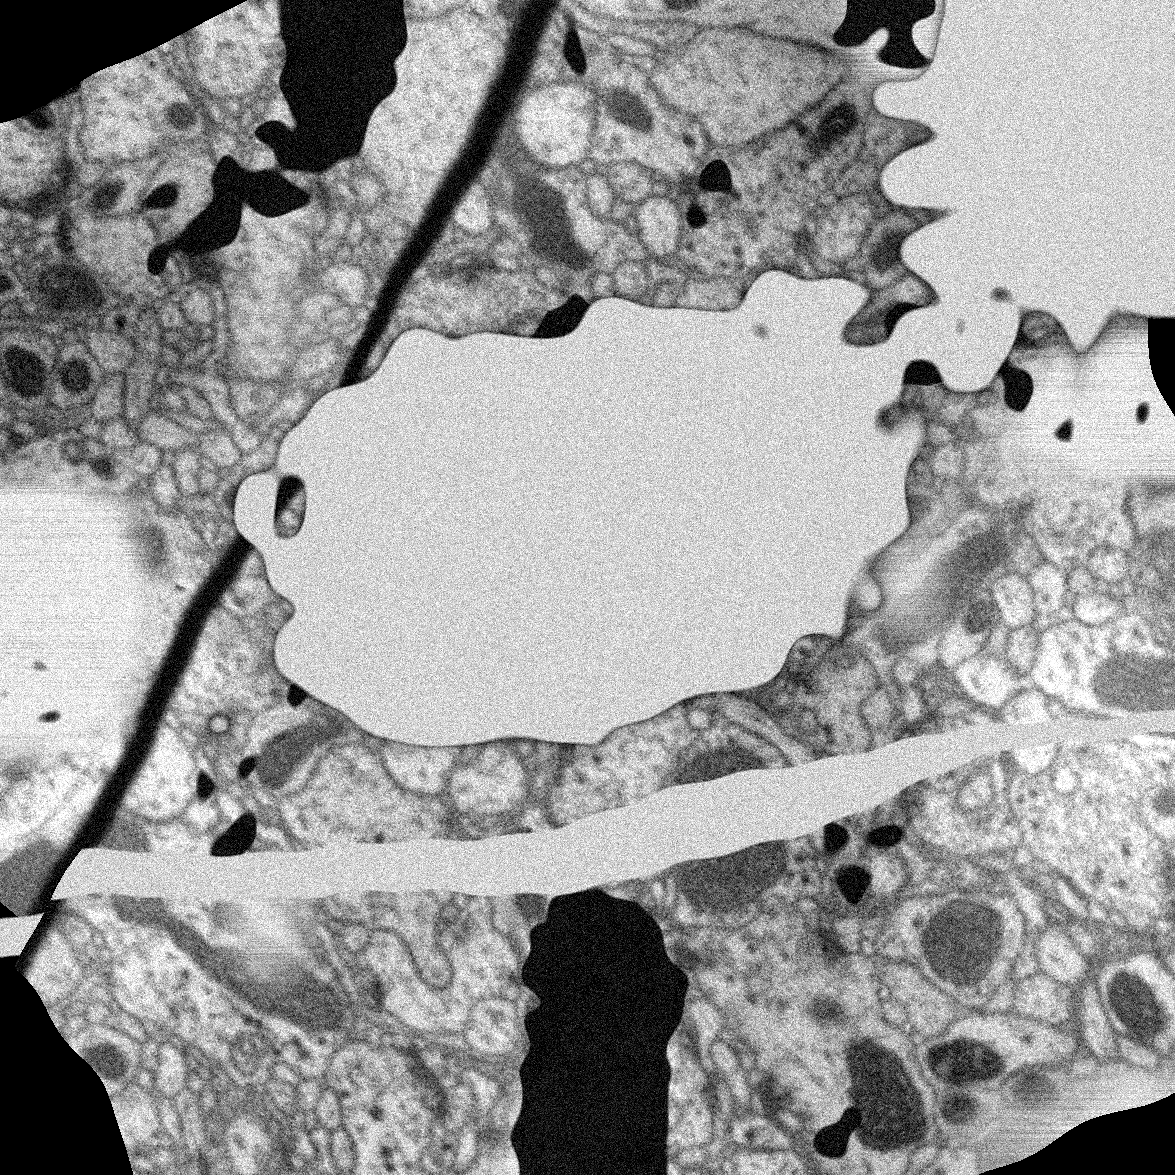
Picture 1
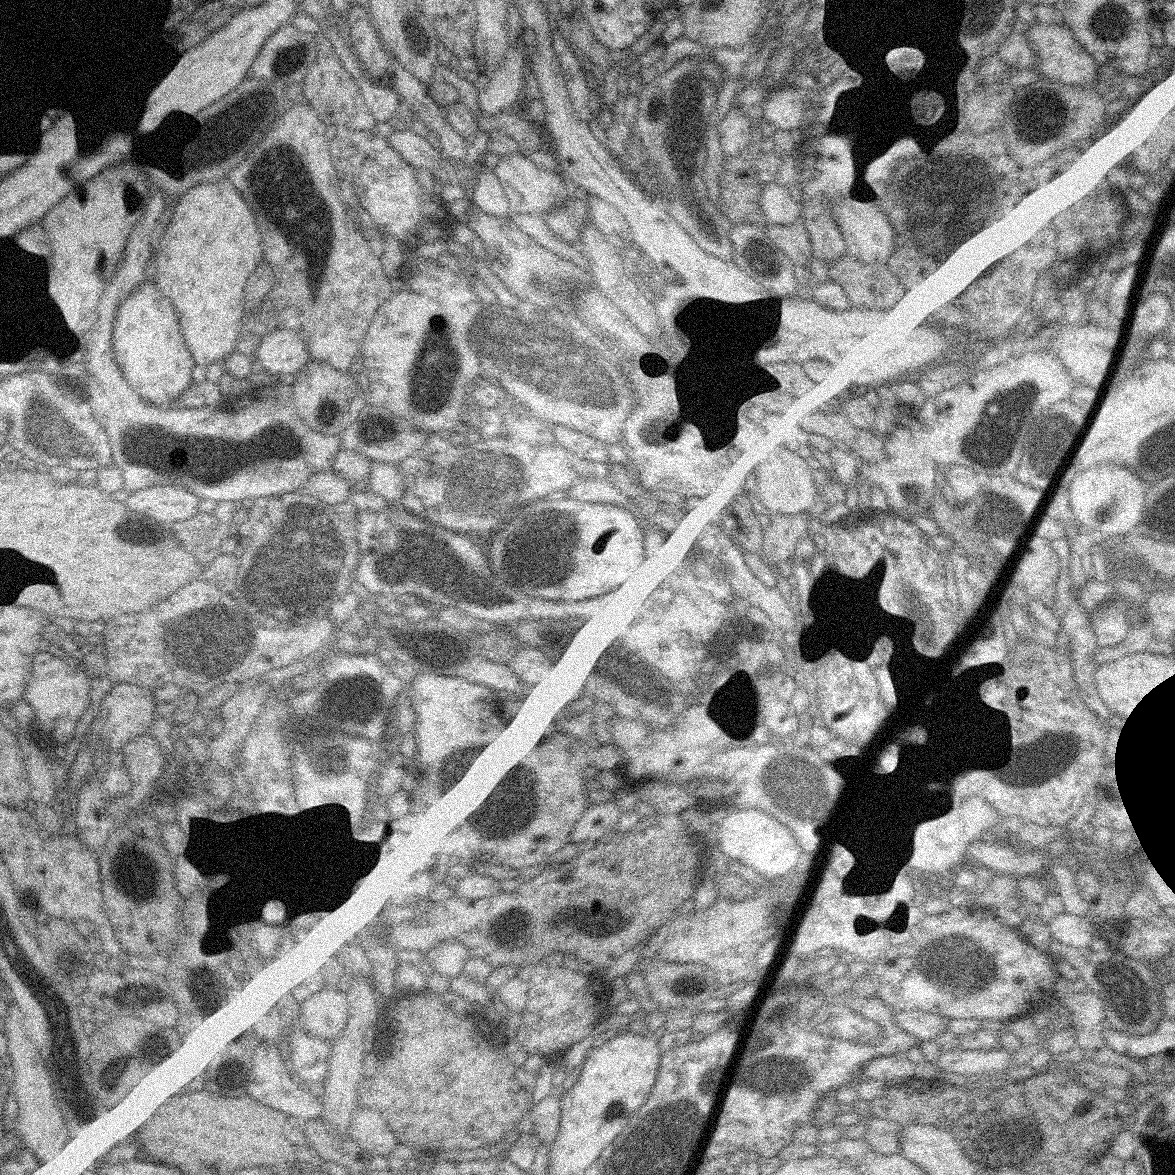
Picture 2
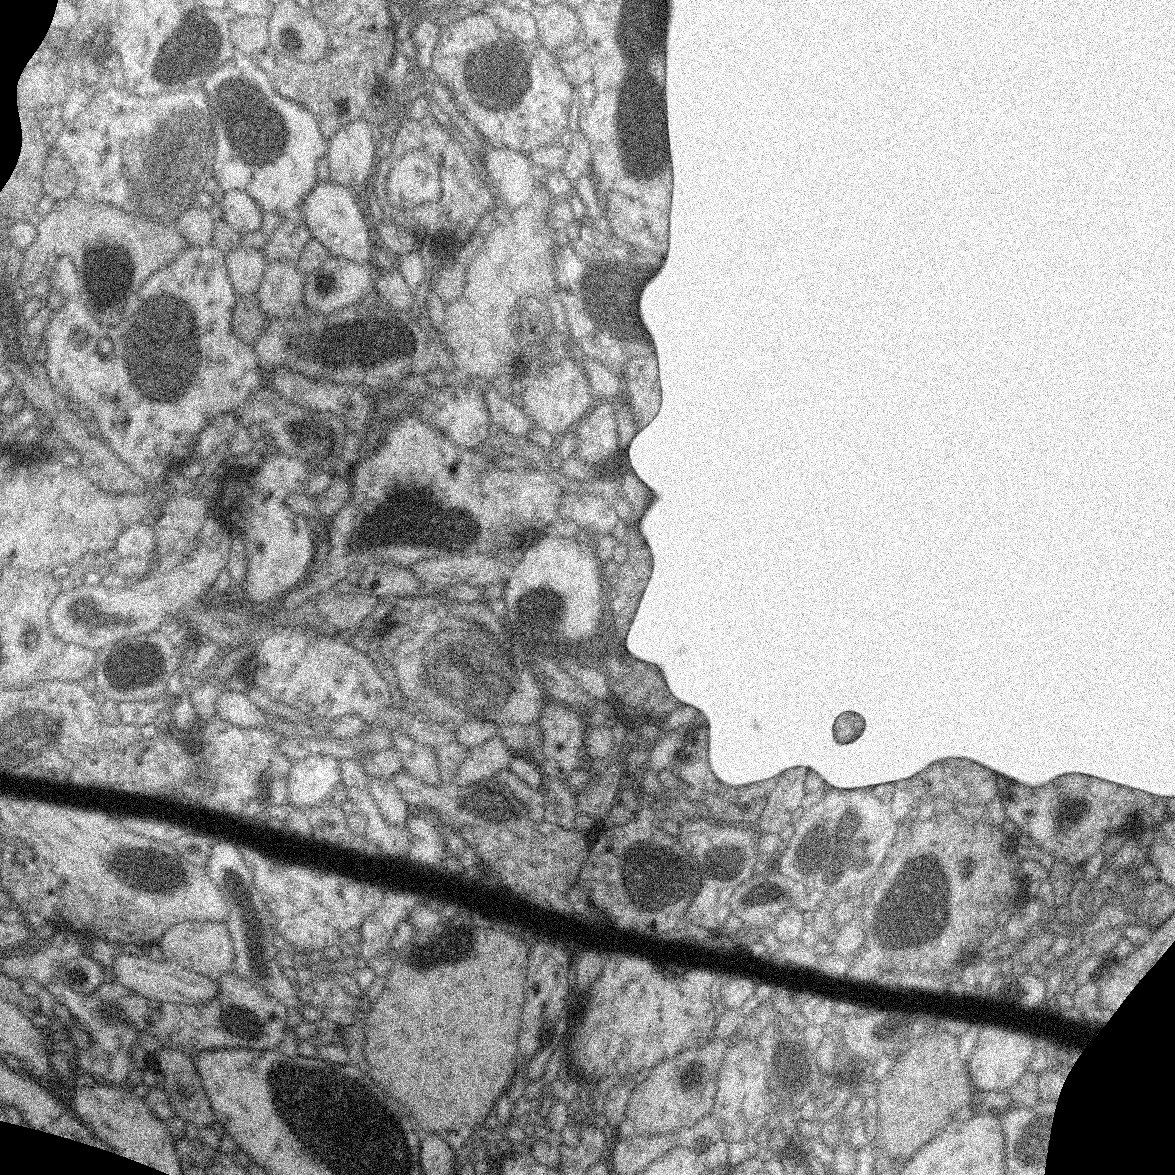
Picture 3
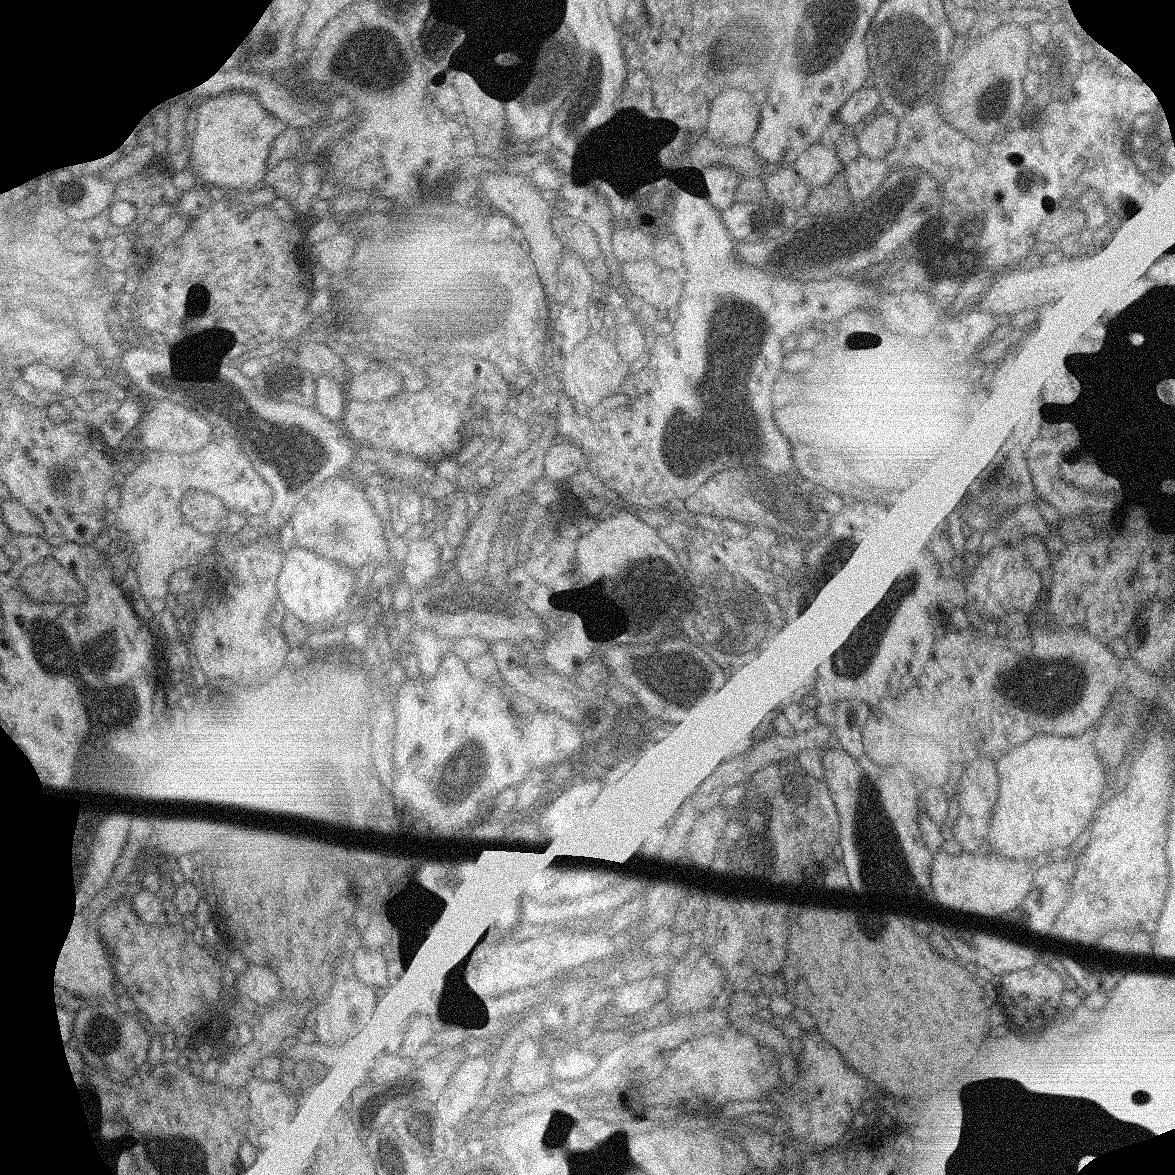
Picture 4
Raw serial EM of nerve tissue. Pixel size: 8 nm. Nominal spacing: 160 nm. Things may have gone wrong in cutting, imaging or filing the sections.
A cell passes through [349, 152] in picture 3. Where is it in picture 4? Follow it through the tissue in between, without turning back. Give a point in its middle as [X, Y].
[733, 117]

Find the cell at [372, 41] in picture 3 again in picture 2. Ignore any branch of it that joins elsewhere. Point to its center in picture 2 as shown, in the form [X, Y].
[962, 216]

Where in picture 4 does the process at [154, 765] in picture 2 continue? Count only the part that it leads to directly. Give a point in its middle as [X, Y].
[632, 997]

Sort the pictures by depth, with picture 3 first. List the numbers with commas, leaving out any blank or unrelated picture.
3, 1, 4, 2

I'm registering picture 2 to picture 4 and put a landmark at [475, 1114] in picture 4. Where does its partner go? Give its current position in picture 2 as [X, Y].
[137, 923]

